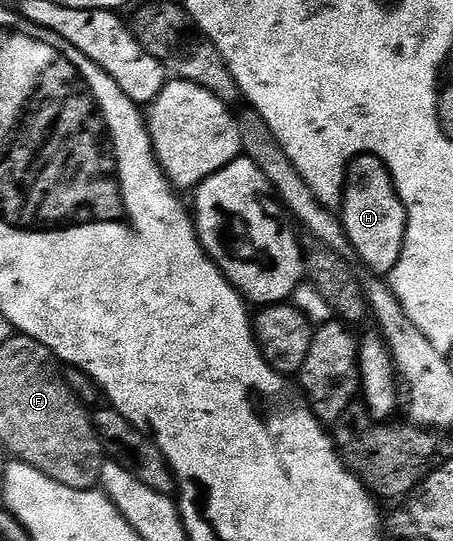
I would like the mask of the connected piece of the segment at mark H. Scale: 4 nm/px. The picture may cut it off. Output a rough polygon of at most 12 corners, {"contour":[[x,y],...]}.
{"contour":[[352,158],[340,218],[373,276],[401,257],[407,217],[388,169]]}

